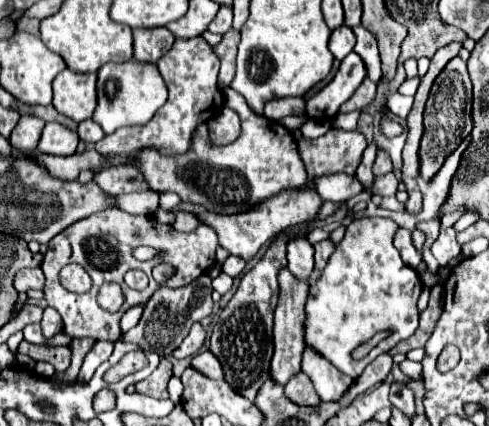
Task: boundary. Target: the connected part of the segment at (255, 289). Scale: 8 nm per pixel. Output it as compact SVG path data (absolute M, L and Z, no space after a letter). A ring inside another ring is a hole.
M300 223L296 227L288 227L280 231L274 241L268 245L264 253L264 261L256 263L240 281L234 297L230 303L222 309L218 323L212 329L212 339L210 339L210 351L220 359L224 367L224 379L236 389L240 395L246 399L254 399L260 385L268 377L270 371L270 359L272 359L272 317L274 317L274 307L276 307L276 297L278 297L278 281L276 275L280 267L284 269L288 265L286 259L286 247L294 239L306 239L310 233L310 223ZM254 311L258 313L258 321L254 323Z

